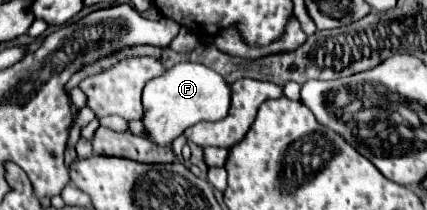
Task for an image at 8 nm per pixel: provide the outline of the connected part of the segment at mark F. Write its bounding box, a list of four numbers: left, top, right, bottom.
[142,64,230,146]

